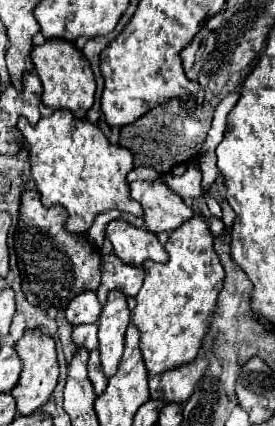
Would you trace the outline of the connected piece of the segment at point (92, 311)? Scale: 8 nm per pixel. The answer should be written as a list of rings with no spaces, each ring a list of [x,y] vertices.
[[[82,291],[72,299],[66,307],[66,319],[72,325],[82,325],[82,323],[96,323],[102,313],[102,305],[98,303],[96,291]]]

